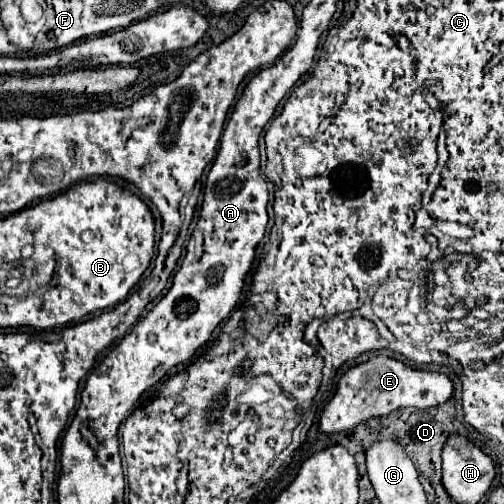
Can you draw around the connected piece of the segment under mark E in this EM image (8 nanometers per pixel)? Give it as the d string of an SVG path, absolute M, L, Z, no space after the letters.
M374 356L368 362L350 368L338 382L338 392L326 404L320 418L320 432L330 436L346 432L364 420L382 418L398 408L434 408L442 406L452 398L452 382L446 374L430 370L414 370L400 360L388 356Z

